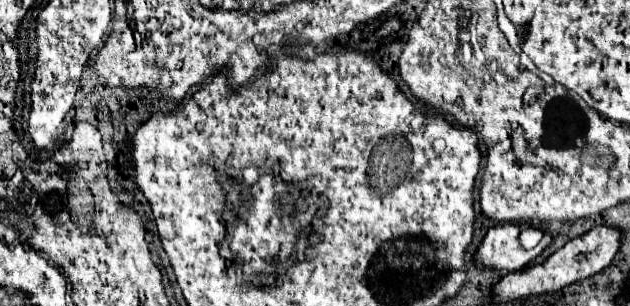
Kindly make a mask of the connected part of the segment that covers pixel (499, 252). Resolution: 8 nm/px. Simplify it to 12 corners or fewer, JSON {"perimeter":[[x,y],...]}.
{"perimeter":[[525,224],[491,228],[475,254],[477,266],[515,272],[551,244],[549,232],[525,250]]}

